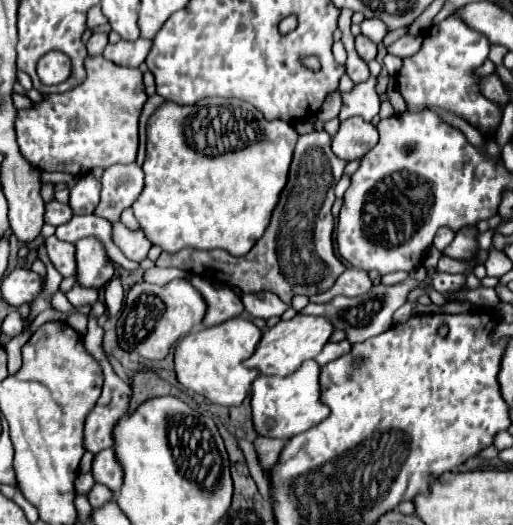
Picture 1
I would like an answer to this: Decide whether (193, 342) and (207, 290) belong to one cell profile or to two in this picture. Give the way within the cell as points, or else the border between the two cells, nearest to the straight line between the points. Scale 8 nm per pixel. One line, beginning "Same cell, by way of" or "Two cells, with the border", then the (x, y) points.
Two cells, with the border (202, 326), (214, 326), (220, 324), (221, 322), (227, 321), (228, 319), (233, 319), (234, 317), (244, 315)

